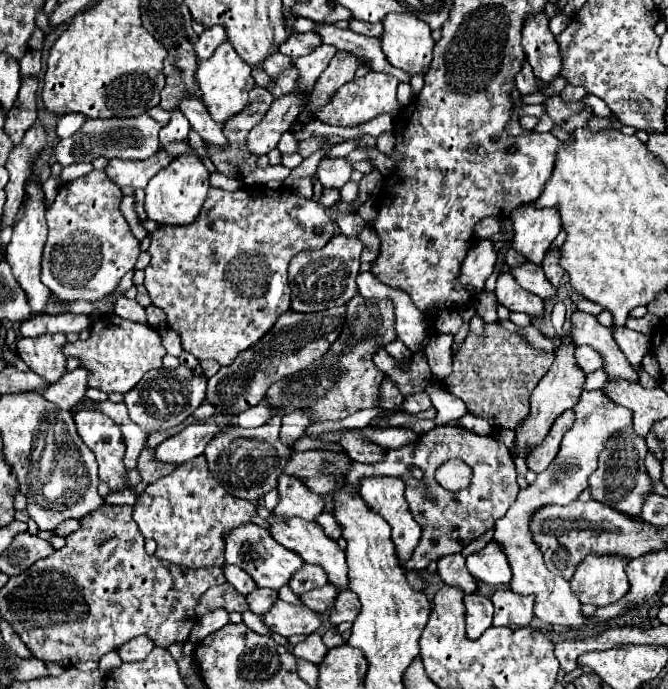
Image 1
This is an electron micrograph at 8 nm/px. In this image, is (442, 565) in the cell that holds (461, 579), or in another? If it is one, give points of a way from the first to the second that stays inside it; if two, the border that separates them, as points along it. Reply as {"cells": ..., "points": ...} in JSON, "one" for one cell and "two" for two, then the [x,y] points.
{"cells":"one","points":[[450,573]]}

